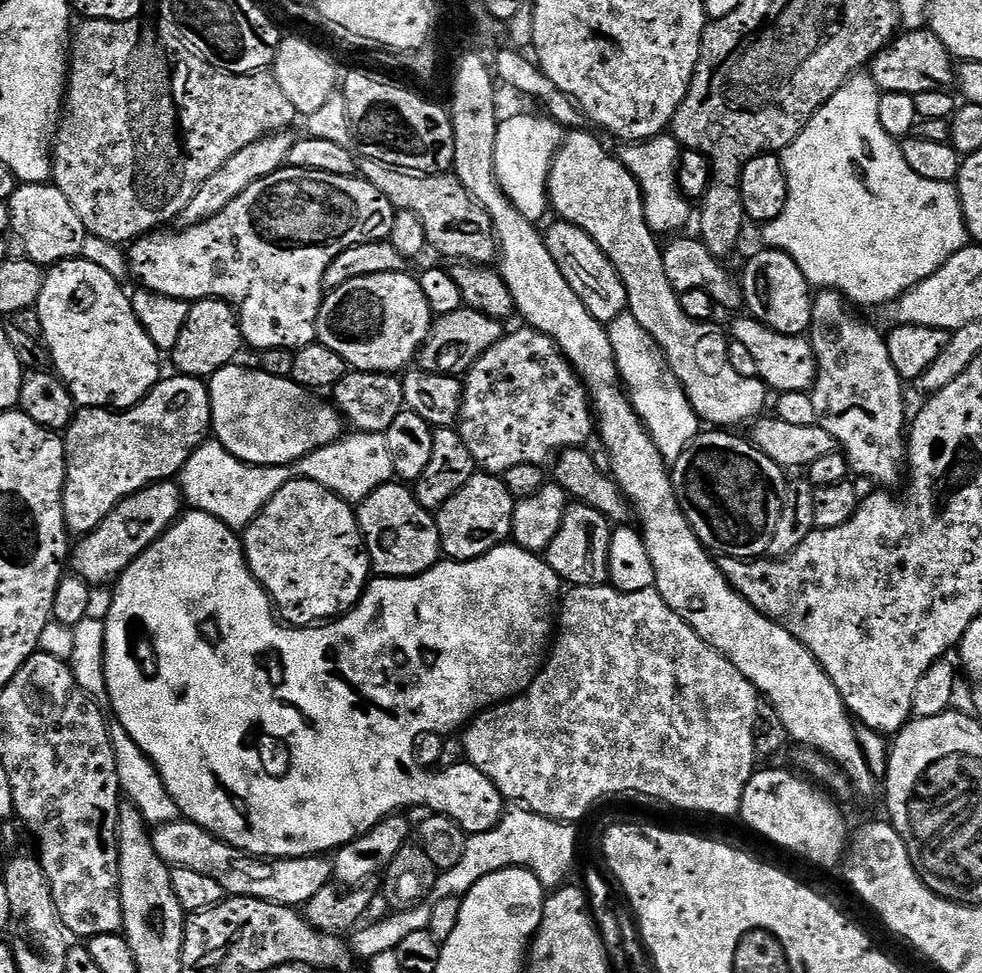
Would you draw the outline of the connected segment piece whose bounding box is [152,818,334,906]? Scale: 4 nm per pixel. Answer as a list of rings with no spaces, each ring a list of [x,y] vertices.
[[[183,818],[170,824],[159,825],[152,832],[152,845],[158,850],[158,858],[172,868],[195,870],[214,878],[228,896],[258,898],[275,904],[305,906],[323,887],[333,883],[333,861],[327,855],[269,860],[262,856],[251,856],[248,852],[230,846],[210,834],[202,826]]]

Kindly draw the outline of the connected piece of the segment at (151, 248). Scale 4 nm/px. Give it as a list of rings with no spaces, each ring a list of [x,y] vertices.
[[[285,166],[279,168],[274,174],[254,182],[238,198],[234,198],[234,202],[230,202],[230,206],[226,206],[226,210],[214,214],[208,220],[203,220],[201,224],[189,224],[181,227],[179,229],[181,232],[153,230],[147,236],[141,236],[139,240],[133,240],[126,252],[128,271],[131,279],[133,281],[137,280],[135,283],[139,287],[149,288],[150,291],[158,294],[166,294],[170,298],[178,298],[189,302],[198,300],[226,301],[227,304],[236,309],[240,317],[240,334],[247,347],[249,344],[250,347],[256,348],[255,350],[260,352],[274,350],[275,348],[295,350],[304,348],[307,344],[317,343],[316,323],[326,295],[324,275],[330,264],[334,262],[334,258],[338,258],[338,254],[342,254],[342,250],[350,250],[350,246],[355,244],[387,240],[390,230],[394,226],[396,213],[397,211],[392,207],[392,203],[386,198],[382,198],[382,194],[378,194],[378,190],[374,190],[374,186],[370,186],[370,182],[366,182],[359,175],[339,176],[338,174],[326,174],[309,168],[289,168]]]

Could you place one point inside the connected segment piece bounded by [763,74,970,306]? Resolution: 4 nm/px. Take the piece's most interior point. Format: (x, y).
(858, 221)

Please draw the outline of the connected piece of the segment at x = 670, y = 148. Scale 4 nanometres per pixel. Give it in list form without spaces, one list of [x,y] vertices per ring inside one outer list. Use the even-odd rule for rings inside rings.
[[[661,134],[655,136],[653,140],[625,143],[621,148],[624,149],[618,152],[618,158],[624,163],[626,170],[634,174],[638,182],[640,193],[644,196],[646,222],[653,232],[660,234],[664,231],[672,232],[668,234],[676,234],[684,230],[679,228],[686,227],[691,216],[693,219],[694,208],[677,184],[682,145],[678,143],[676,137],[671,134]]]

